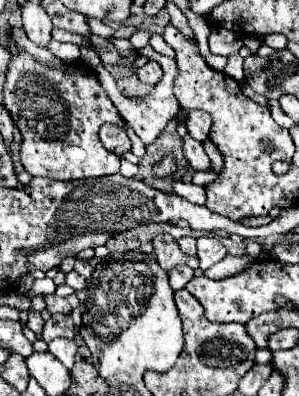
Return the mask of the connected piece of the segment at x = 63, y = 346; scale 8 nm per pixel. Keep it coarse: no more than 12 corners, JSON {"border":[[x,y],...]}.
{"border":[[68,338],[48,342],[52,352],[68,370],[74,366],[76,342]]}

